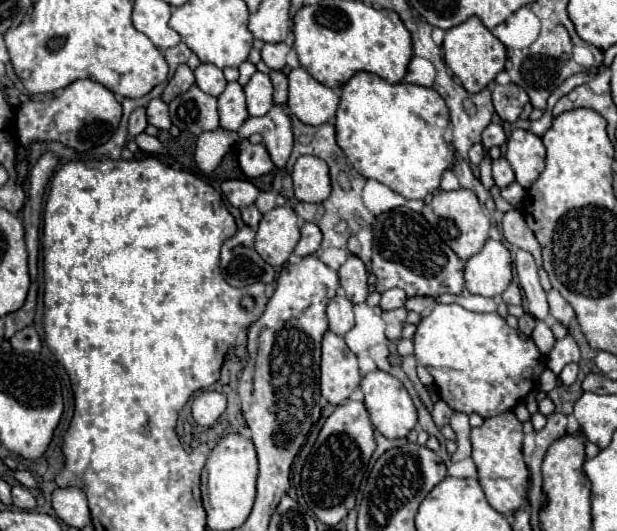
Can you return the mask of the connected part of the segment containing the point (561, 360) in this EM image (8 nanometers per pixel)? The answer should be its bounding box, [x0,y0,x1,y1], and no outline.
[548,336,580,376]

